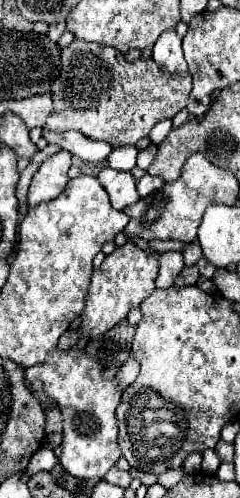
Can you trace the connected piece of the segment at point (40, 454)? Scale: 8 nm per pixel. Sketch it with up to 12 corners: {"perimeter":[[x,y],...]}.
{"perimeter":[[47,446],[33,454],[27,470],[51,470],[59,460]]}

